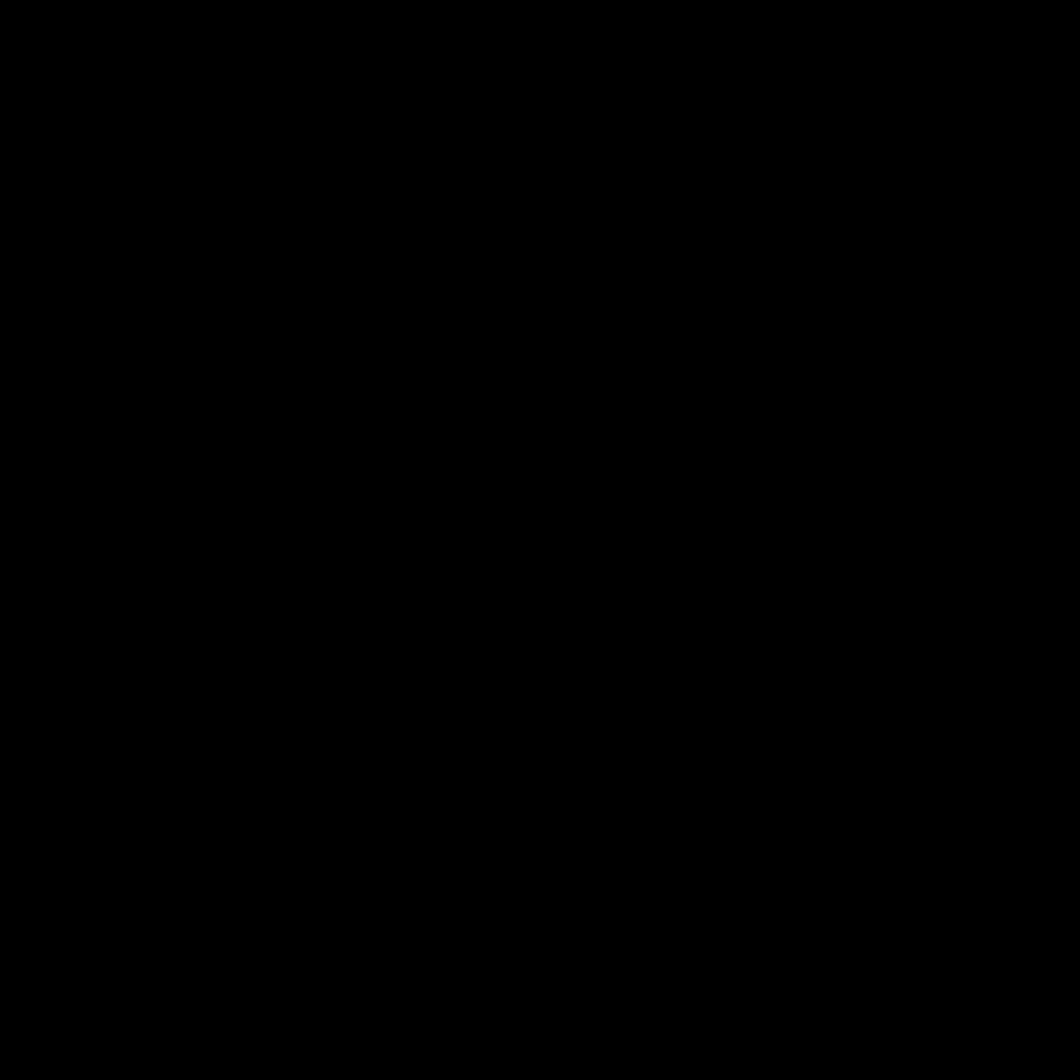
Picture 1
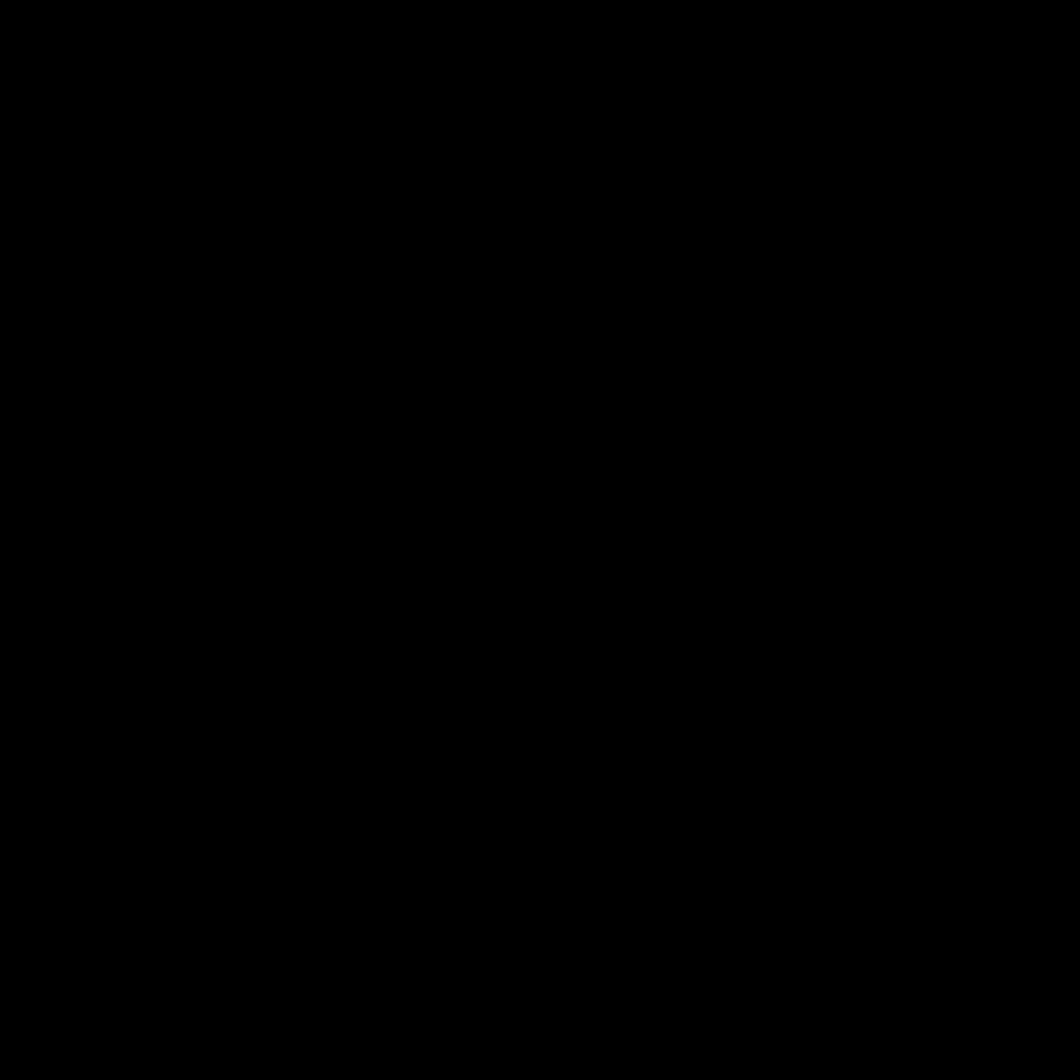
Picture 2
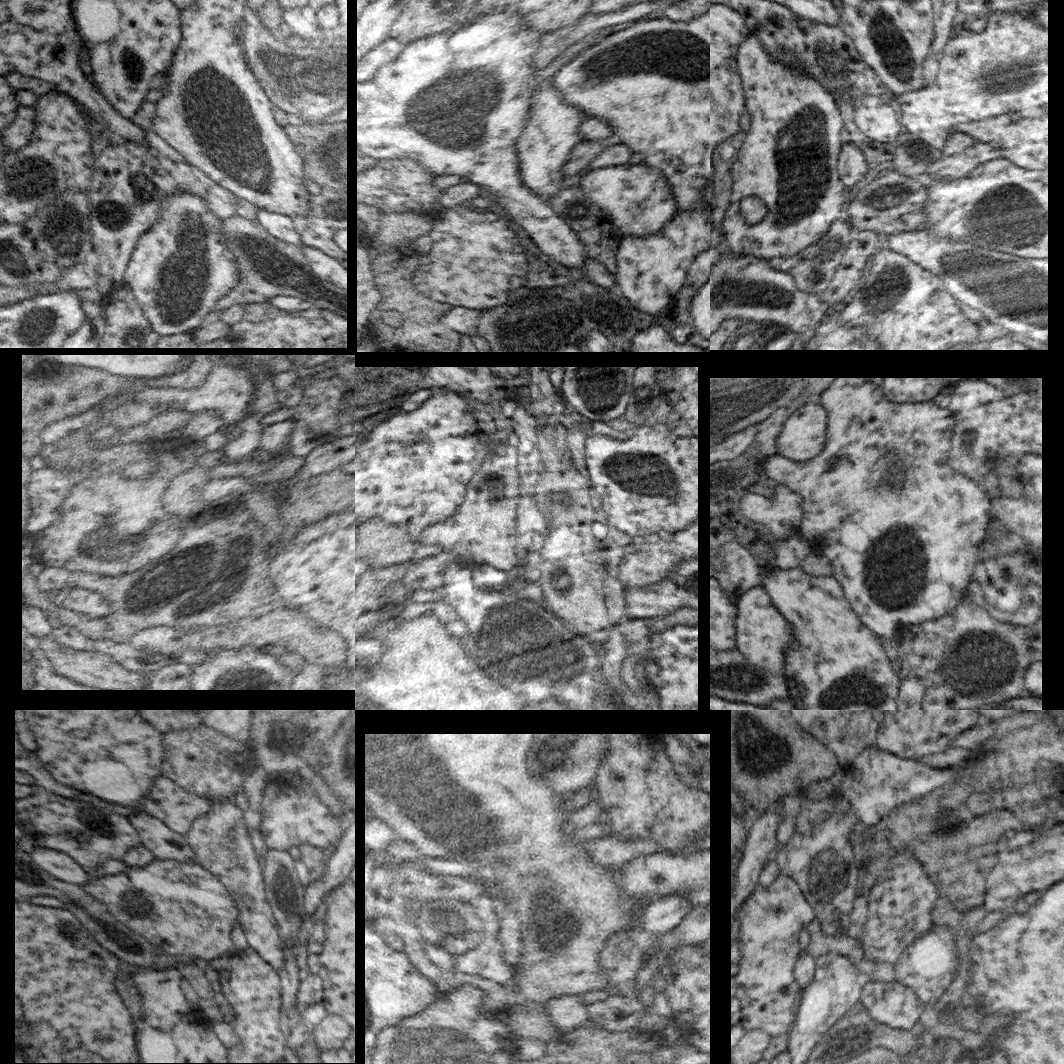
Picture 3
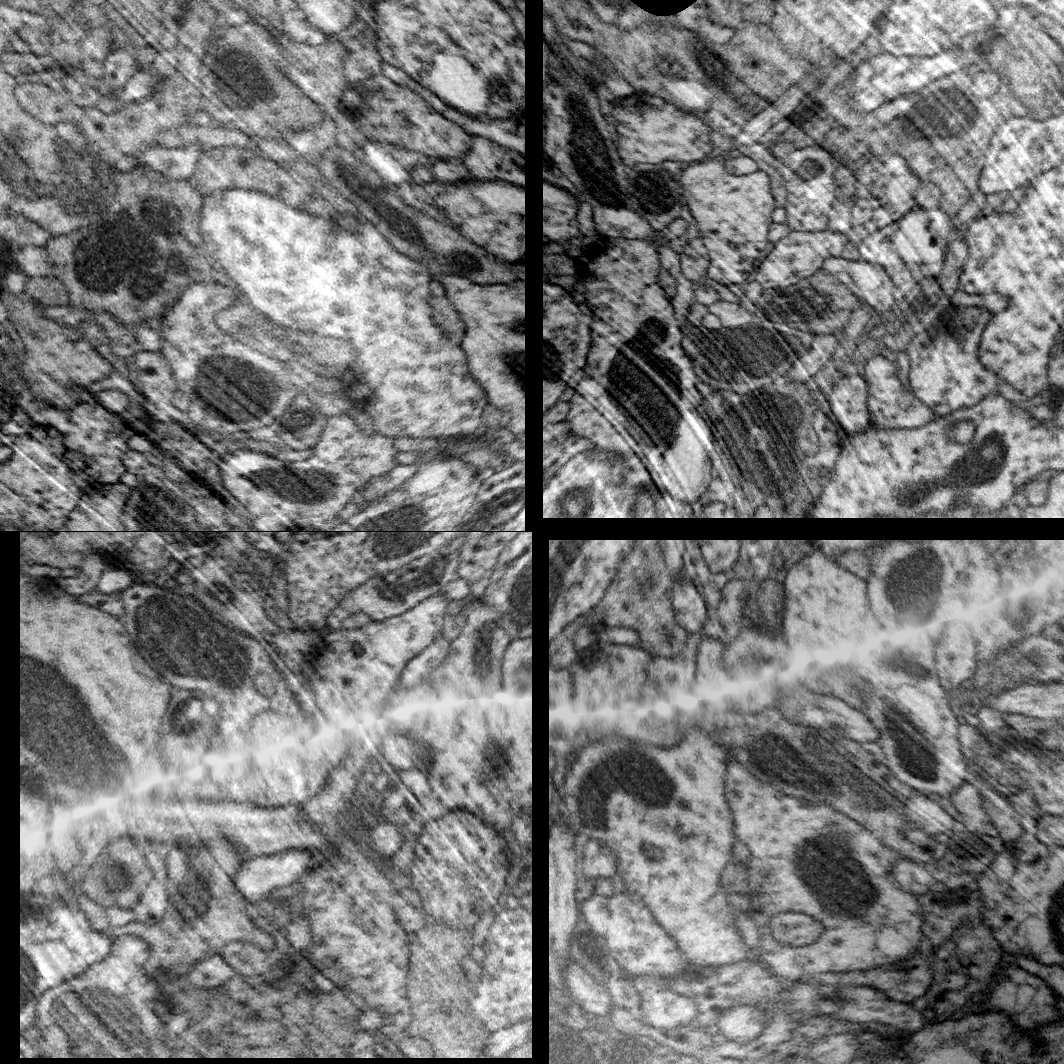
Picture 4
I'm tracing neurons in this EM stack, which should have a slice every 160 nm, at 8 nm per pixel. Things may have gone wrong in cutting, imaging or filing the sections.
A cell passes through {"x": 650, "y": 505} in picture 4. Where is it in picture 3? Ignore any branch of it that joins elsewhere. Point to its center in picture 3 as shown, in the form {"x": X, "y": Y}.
{"x": 272, "y": 266}

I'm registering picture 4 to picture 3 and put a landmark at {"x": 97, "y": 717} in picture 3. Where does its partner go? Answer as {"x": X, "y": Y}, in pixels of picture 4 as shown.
{"x": 459, "y": 5}

